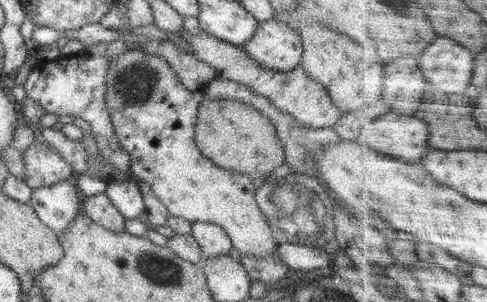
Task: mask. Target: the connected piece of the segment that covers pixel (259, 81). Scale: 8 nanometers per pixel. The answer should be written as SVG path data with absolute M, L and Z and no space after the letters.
M184 31L181 36L189 44L186 50L189 51L192 48L192 53L198 60L214 68L217 76L225 76L228 80L241 82L244 86L248 86L252 92L265 96L282 112L291 114L303 126L308 128L332 127L344 113L332 102L325 87L312 80L301 65L291 71L273 71L255 63L255 60L252 60L243 48L218 40L206 32L198 32L192 36L189 31Z

